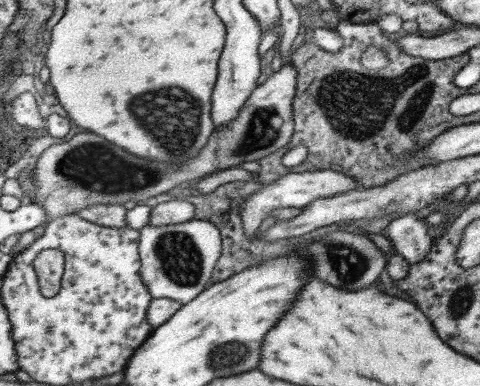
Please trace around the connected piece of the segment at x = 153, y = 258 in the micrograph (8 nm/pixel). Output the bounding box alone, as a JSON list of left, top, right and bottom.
[140,220,221,304]

